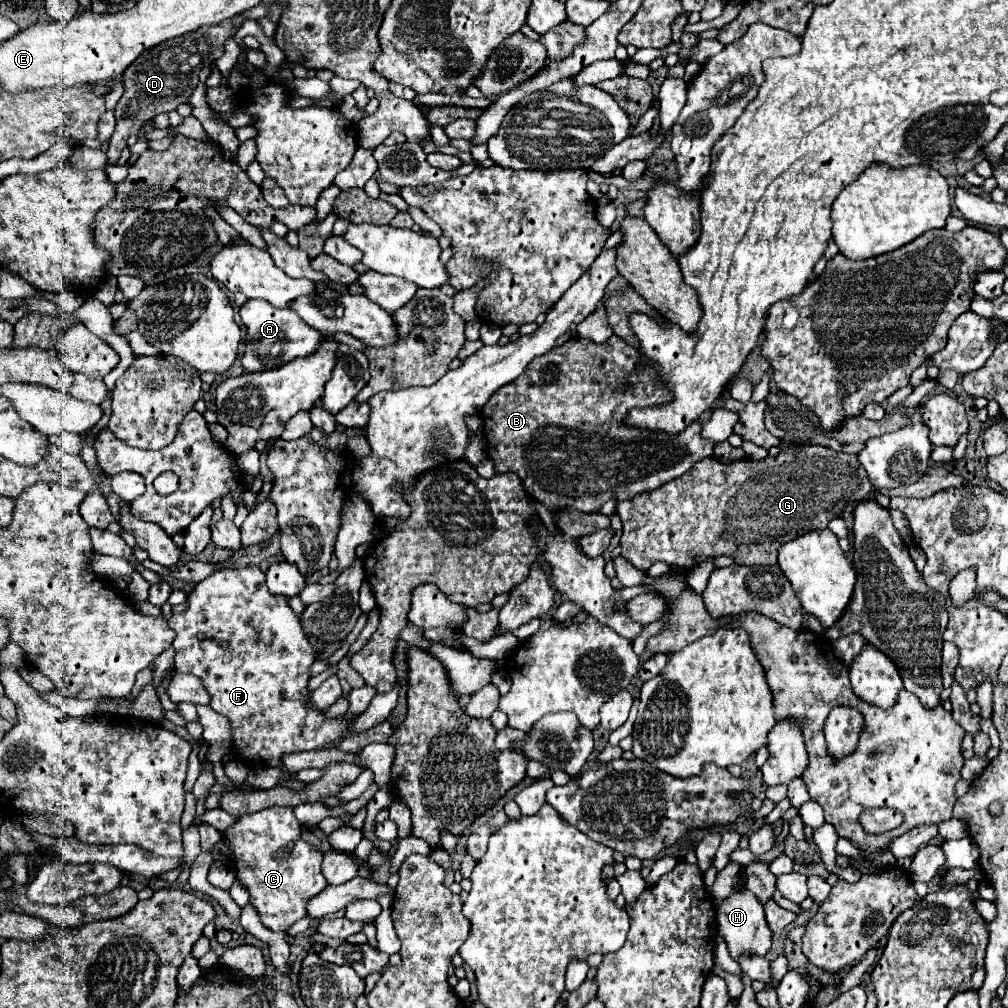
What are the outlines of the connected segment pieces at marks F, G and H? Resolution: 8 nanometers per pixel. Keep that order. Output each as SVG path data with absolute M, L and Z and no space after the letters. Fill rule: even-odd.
M255 564L247 568L219 570L201 580L187 598L187 610L169 618L169 628L177 634L173 640L173 648L177 652L175 670L201 678L205 690L211 696L209 706L229 718L233 742L245 742L241 748L235 746L233 750L237 760L241 760L245 766L277 766L281 772L293 776L293 772L283 768L281 756L285 754L317 750L331 744L333 748L357 754L363 746L371 742L387 742L393 734L389 720L383 720L365 732L351 732L351 724L359 716L343 714L329 718L327 708L321 710L307 702L311 696L311 690L307 688L311 680L309 668L317 660L317 648L303 634L299 616L287 606L287 598L269 592L265 584L265 572Z
M817 444L787 446L781 448L777 458L767 456L765 460L757 460L757 474L753 460L745 458L731 464L723 464L717 458L709 456L699 460L683 476L617 504L615 512L621 516L623 522L621 556L643 572L651 568L657 560L663 560L677 570L691 570L693 566L705 562L711 556L739 558L737 564L741 566L777 564L777 548L781 544L793 540L803 532L827 528L827 522L839 516L845 504L851 504L859 498L863 500L875 496L871 482L867 480L867 474L863 472L863 466L859 464L855 454L835 452Z
M743 888L741 892L737 892L733 896L727 896L717 906L717 930L725 938L733 958L739 958L741 954L761 954L761 956L765 956L771 948L773 932L767 928L763 904L747 888Z

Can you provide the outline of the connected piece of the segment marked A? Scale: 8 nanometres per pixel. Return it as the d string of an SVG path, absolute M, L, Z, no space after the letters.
M247 300L241 306L241 320L245 320L247 326L247 340L245 340L245 354L241 358L241 364L245 372L263 372L273 370L279 366L289 364L297 358L307 358L315 354L323 342L323 336L319 330L311 328L303 322L299 314L293 310L281 310L271 306L267 300Z

